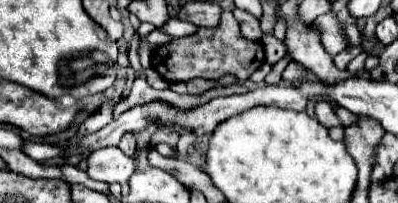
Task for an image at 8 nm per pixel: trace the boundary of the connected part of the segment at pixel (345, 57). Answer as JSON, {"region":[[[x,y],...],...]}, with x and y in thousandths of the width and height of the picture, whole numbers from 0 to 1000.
{"region":[[[877,227],[867,256],[857,256],[857,266],[842,276],[842,315],[847,315],[857,345],[867,345],[872,315],[877,315],[897,266],[907,266],[907,256],[912,256],[907,227]]]}

